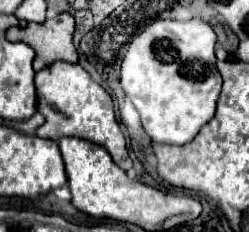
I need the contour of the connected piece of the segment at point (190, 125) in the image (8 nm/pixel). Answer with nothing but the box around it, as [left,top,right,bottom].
[120,18,222,146]

